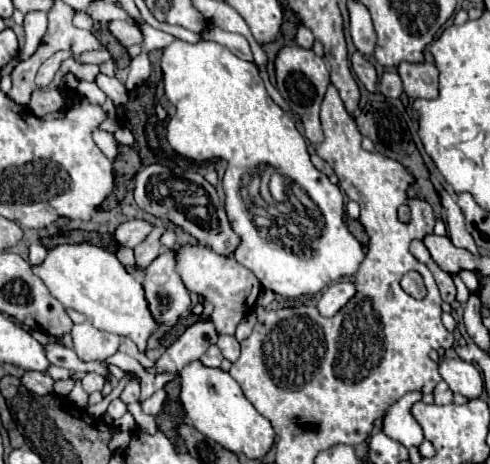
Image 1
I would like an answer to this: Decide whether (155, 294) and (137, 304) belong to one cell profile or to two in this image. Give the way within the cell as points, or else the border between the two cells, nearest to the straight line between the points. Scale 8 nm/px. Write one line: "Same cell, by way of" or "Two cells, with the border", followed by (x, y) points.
Two cells, with the border (141, 281), (142, 286), (144, 287), (146, 300), (148, 300), (149, 302), (150, 312), (152, 312), (154, 318), (157, 319), (158, 324), (161, 325)

